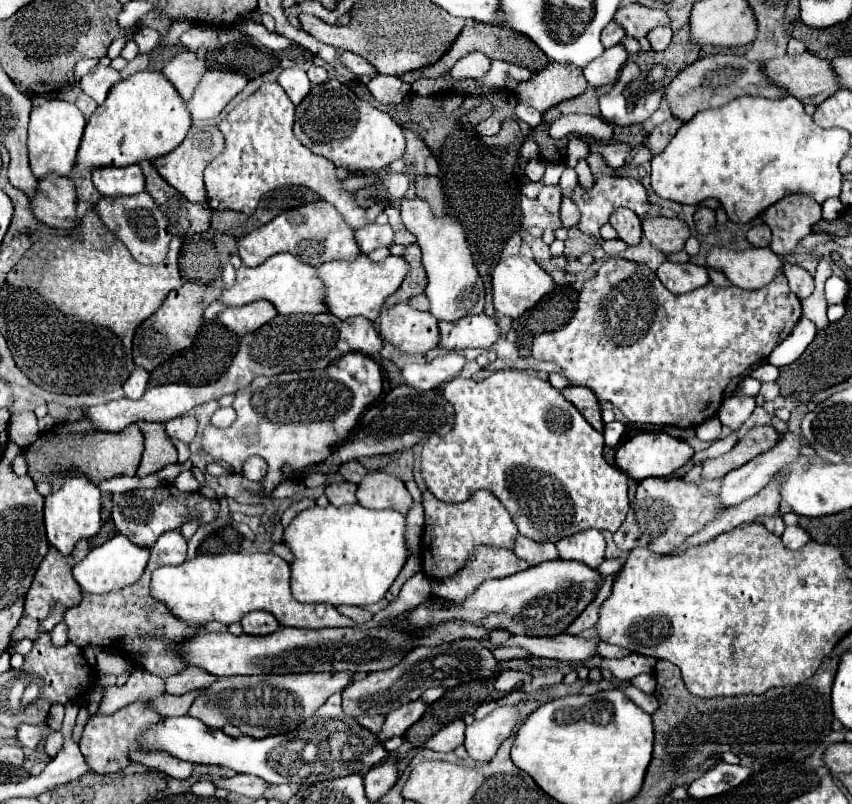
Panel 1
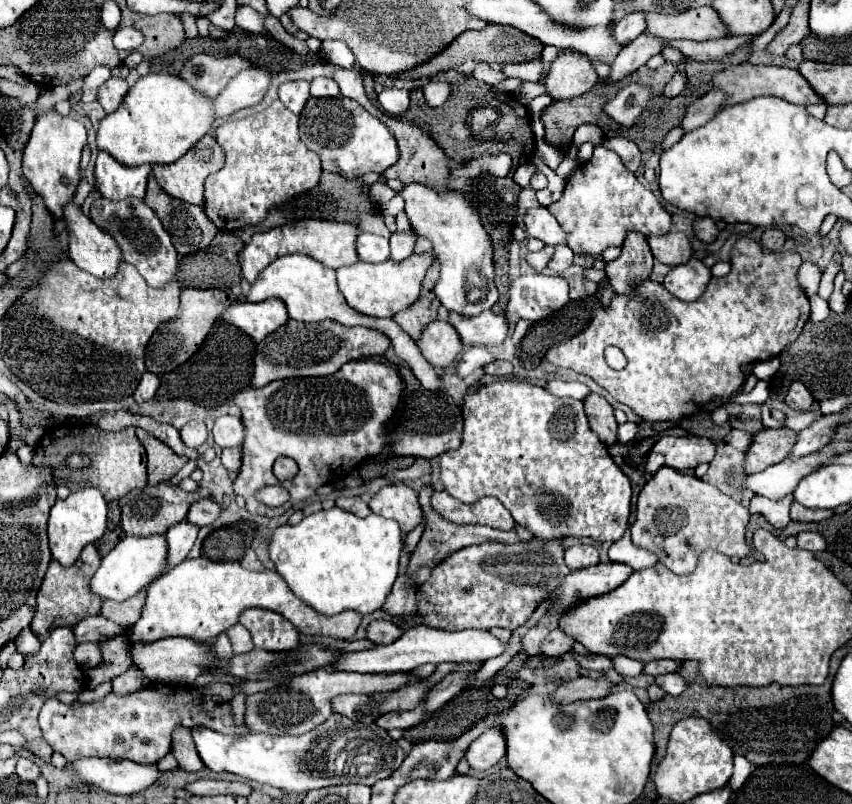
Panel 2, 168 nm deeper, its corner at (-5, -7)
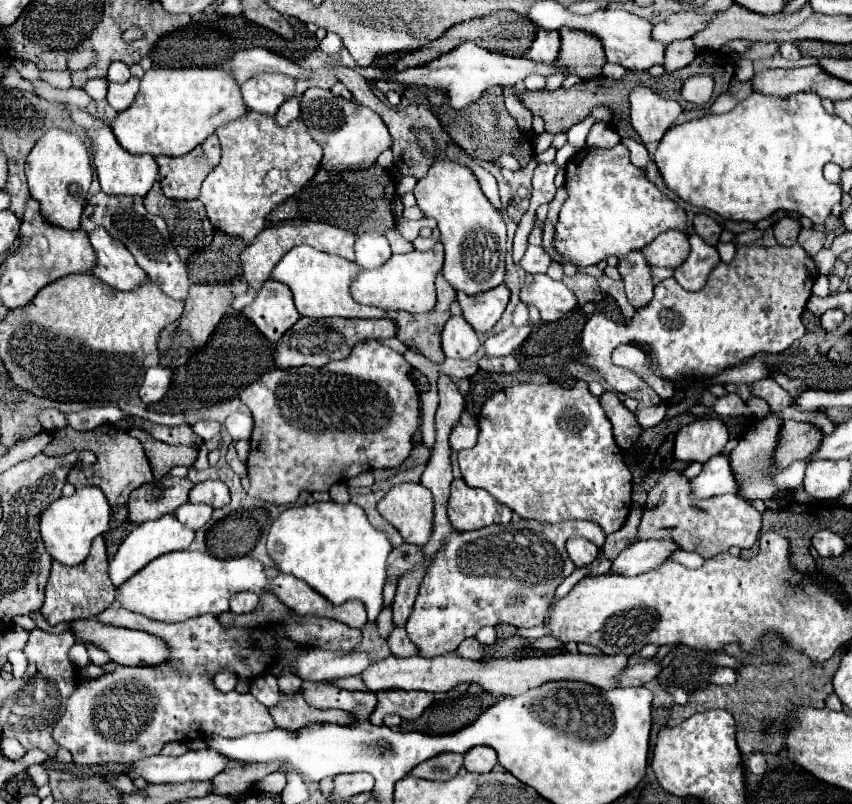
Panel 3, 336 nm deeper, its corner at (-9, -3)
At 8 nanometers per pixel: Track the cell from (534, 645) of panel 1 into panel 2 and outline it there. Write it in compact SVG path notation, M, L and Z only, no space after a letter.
M414 626L404 630L404 634L386 646L376 646L372 650L350 652L344 654L344 662L336 666L342 672L368 672L368 674L382 674L382 672L410 672L422 664L442 664L442 662L486 662L504 654L508 642L500 642L486 630L464 630L464 632L446 632L430 626Z

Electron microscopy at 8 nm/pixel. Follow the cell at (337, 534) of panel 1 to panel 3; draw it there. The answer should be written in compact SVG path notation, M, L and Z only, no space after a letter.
M314 502L304 506L290 506L286 508L270 526L268 532L268 556L274 560L280 572L292 574L306 584L310 584L316 592L328 598L332 604L342 604L348 600L362 600L368 610L368 622L374 624L380 610L382 610L382 588L386 582L386 558L392 550L386 534L382 530L372 528L364 510L354 504L338 504L338 502Z

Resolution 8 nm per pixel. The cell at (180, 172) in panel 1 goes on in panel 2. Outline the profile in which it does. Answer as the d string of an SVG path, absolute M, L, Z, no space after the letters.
M206 134L180 160L176 160L172 164L156 164L156 166L152 166L152 172L154 172L154 178L158 180L160 188L166 194L176 196L176 198L180 198L180 200L184 200L188 204L202 206L204 204L204 180L210 174L218 172L222 166L224 166L224 150L220 148L220 144L216 142L214 136Z

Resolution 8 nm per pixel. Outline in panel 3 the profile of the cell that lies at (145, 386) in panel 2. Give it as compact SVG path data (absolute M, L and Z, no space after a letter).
M152 366L146 370L144 384L140 386L140 398L144 404L158 402L166 396L172 382L172 370L164 366Z

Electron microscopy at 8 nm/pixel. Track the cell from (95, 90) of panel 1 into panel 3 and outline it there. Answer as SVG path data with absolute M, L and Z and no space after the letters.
M132 76L128 82L124 82L124 84L110 84L110 88L108 88L108 104L114 108L114 110L118 110L118 112L122 112L122 110L126 110L132 102L134 102L134 98L136 98L136 94L138 94L138 86L140 86L140 80L136 78L136 76Z

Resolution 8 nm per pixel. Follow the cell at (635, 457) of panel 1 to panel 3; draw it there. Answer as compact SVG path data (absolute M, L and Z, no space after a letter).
M704 418L680 428L674 456L682 462L706 462L720 454L728 442L728 428L722 420Z

